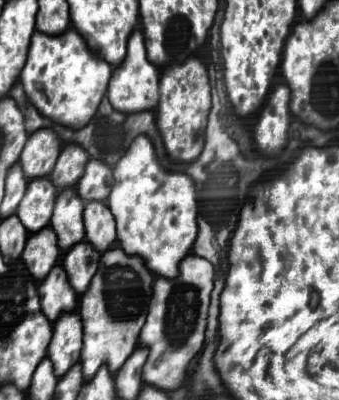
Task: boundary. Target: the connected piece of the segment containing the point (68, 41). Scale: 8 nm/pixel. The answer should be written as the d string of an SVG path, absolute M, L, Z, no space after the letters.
M67 29L61 35L33 33L27 63L21 71L21 83L25 87L27 101L33 103L41 115L63 123L67 127L83 127L95 115L101 103L113 67L93 51L83 35L75 29Z

